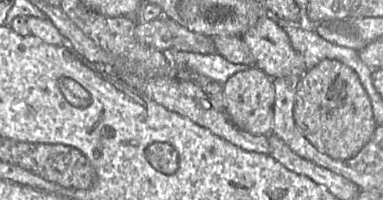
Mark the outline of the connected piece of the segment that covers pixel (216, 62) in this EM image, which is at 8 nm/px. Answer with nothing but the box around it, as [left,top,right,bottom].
[163,47,249,86]

